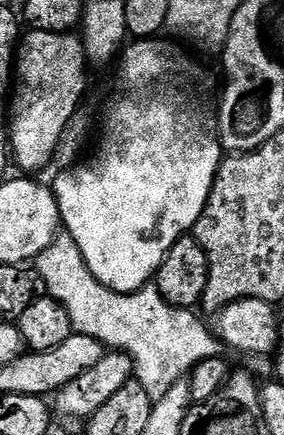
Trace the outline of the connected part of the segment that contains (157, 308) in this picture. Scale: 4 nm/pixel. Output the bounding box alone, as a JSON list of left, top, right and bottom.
[34,232,222,399]

